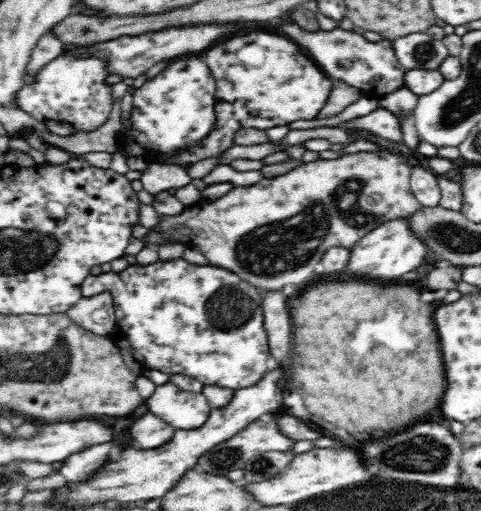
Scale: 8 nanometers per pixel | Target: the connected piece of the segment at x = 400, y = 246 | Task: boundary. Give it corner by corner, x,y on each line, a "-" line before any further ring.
397,219
385,222
359,239
350,249
349,262
347,262
347,274
365,276
373,280
395,280
423,262
425,250
423,241
417,239
409,229
409,219

